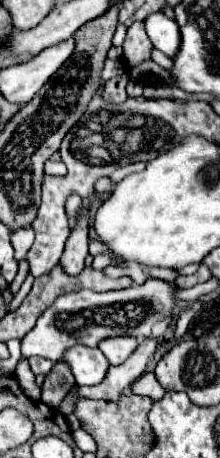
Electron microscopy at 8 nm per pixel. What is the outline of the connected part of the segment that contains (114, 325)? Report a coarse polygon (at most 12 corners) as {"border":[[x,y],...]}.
{"border":[[174,286],[58,296],[22,356],[58,362],[74,344],[148,338],[172,318]]}

